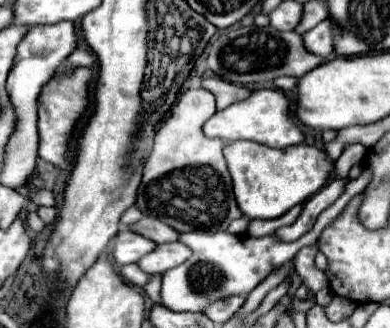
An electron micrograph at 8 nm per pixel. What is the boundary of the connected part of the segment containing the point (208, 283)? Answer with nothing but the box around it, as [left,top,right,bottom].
[161,169,371,311]

